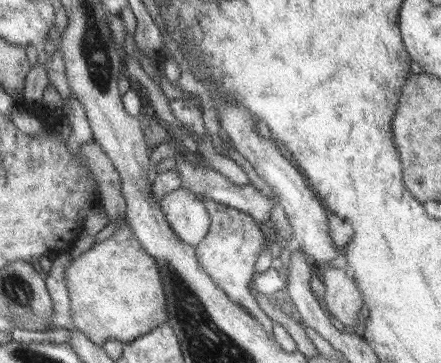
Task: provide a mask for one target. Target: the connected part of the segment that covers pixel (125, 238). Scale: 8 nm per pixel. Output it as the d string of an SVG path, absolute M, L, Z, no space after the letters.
M126 218L114 222L120 222L120 226L110 238L93 244L79 257L69 258L65 270L71 323L100 347L111 340L121 343L138 340L168 319L157 262L146 253Z

